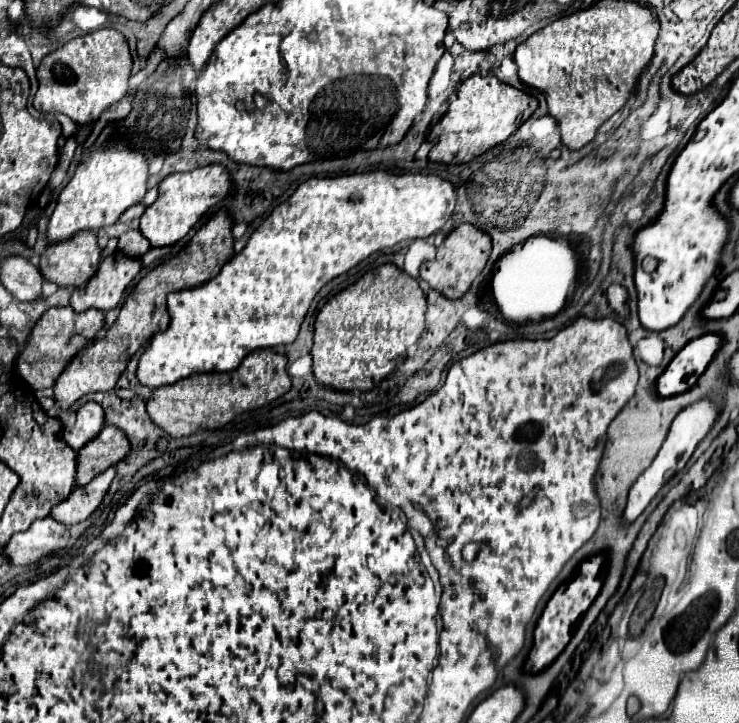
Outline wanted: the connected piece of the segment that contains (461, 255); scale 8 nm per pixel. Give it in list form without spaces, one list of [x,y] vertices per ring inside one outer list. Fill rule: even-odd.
[[[460,224],[446,240],[444,244],[436,250],[436,258],[432,262],[422,264],[420,268],[420,278],[434,290],[442,292],[446,298],[456,300],[462,298],[472,282],[476,280],[476,276],[484,270],[488,256],[492,252],[492,244],[490,244],[490,236],[478,228],[474,228],[472,224]]]

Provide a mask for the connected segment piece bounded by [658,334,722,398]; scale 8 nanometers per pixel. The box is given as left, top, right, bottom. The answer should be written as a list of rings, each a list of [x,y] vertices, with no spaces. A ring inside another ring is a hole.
[[[704,334],[690,340],[668,364],[662,378],[658,378],[658,392],[668,398],[670,394],[680,394],[692,388],[720,348],[720,334]]]

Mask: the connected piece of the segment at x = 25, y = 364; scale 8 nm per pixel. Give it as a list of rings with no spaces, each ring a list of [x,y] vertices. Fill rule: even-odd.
[[[70,306],[66,308],[50,308],[34,326],[32,336],[28,340],[26,350],[20,352],[16,370],[20,378],[32,386],[34,390],[46,390],[52,388],[58,376],[66,370],[66,366],[74,360],[74,356],[90,346],[96,340],[96,334],[104,328],[104,312],[90,308],[82,314],[74,314]],[[42,346],[42,348],[40,348]],[[42,352],[42,354],[40,354]]]

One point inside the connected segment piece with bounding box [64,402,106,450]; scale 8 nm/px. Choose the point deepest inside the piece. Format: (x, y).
(90, 419)

